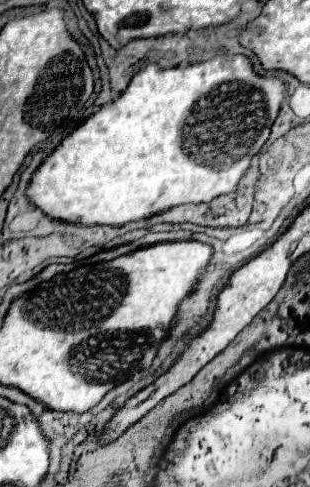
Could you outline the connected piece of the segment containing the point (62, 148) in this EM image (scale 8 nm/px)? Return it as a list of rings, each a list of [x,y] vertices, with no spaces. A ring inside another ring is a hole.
[[[222,54],[206,62],[172,68],[148,64],[114,104],[102,106],[62,140],[34,172],[26,196],[44,214],[84,226],[124,226],[180,204],[210,202],[238,188],[252,158],[268,140],[286,96],[288,84],[284,80],[256,74],[250,58],[242,54]]]

